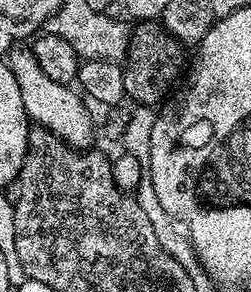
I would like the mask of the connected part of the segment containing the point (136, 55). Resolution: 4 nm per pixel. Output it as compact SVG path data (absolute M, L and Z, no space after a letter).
M140 21L135 26L131 28L128 53L122 63L124 93L129 100L133 99L141 108L152 109L163 104L181 82L186 71L186 59L184 63L186 47L185 44L179 43L169 35L163 22Z

